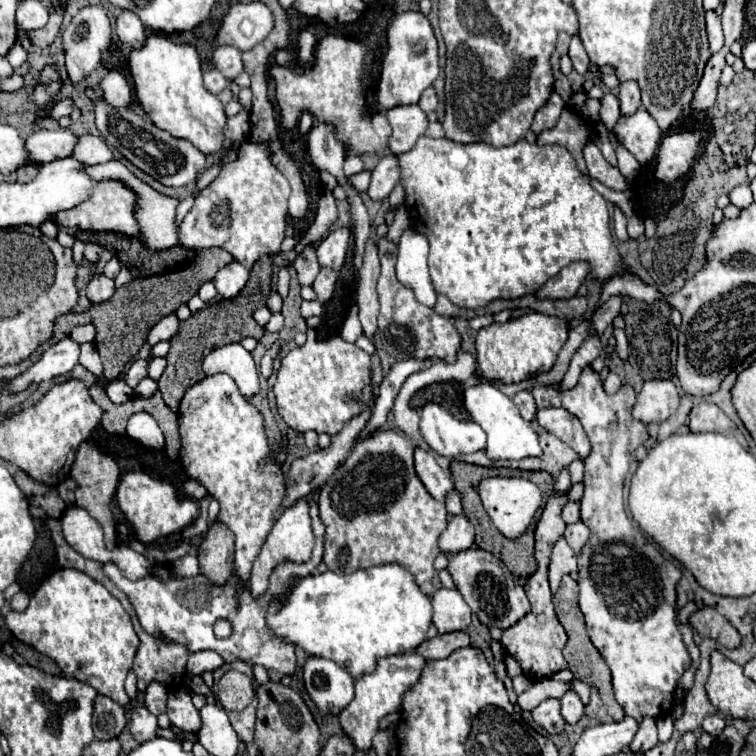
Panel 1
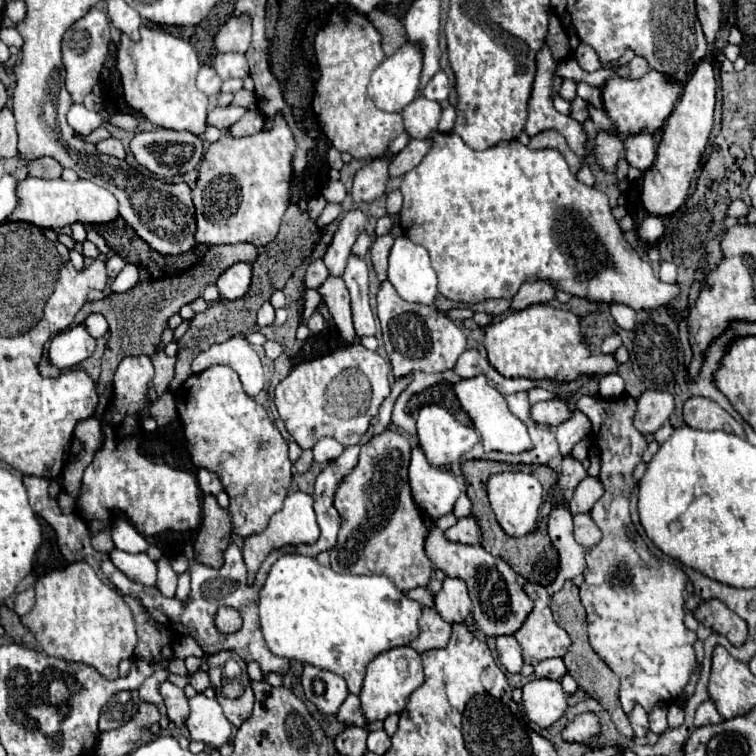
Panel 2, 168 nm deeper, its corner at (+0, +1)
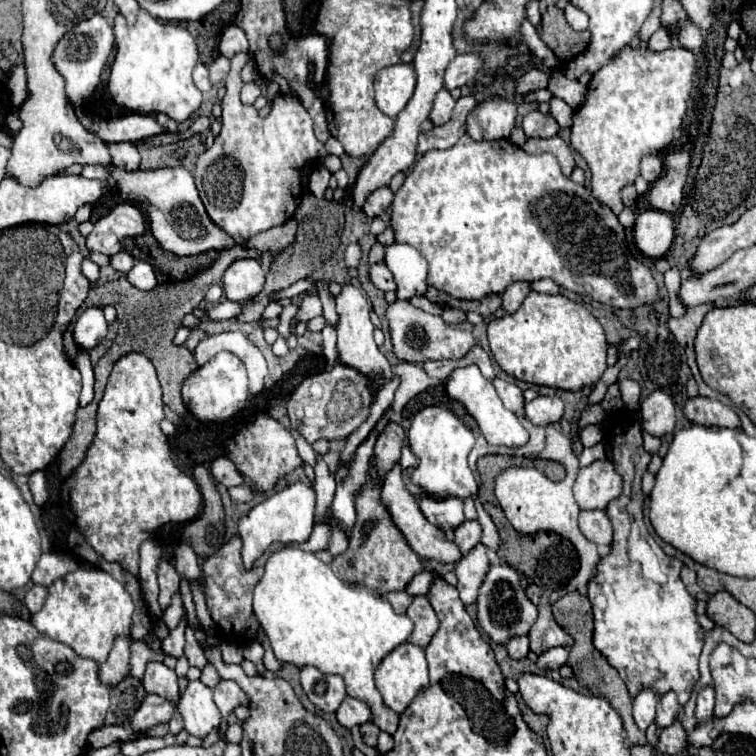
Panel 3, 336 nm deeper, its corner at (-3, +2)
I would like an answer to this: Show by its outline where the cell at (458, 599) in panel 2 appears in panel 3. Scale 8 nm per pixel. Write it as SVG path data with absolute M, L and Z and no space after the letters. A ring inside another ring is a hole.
M483 544L475 546L471 552L465 554L463 560L457 562L455 574L457 574L457 590L459 598L465 606L473 604L477 600L477 590L489 570L489 558L487 558L487 548Z

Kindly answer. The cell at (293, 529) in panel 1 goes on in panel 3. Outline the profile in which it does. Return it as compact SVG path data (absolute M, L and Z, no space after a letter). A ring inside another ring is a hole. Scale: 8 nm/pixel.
M303 482L289 484L283 490L269 494L261 504L257 504L241 522L239 536L243 540L243 564L245 570L253 568L253 562L273 544L273 542L305 542L315 524L315 490Z

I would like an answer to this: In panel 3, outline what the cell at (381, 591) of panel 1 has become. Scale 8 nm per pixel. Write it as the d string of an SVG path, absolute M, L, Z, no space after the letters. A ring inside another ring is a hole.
M283 548L275 554L271 554L271 558L265 564L265 574L259 580L259 584L255 586L255 594L253 594L253 612L259 620L259 624L263 626L269 644L275 652L275 658L279 662L287 662L293 666L315 666L325 674L339 674L345 684L347 684L347 694L363 700L369 704L369 708L373 710L373 722L393 734L397 730L399 724L399 716L393 710L387 710L387 706L383 706L381 694L375 688L373 682L373 672L377 668L377 664L381 662L381 658L385 658L393 648L397 648L399 644L403 644L411 632L413 632L413 622L409 620L409 616L405 612L395 612L393 606L389 604L389 600L385 596L381 596L379 592L363 586L363 584L347 584L345 580L341 580L339 576L333 574L331 566L321 562L313 552L303 552L299 548Z

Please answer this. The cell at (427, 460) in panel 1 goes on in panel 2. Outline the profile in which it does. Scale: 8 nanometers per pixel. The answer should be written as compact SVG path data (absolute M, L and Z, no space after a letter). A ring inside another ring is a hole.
M420 447L412 449L408 483L412 487L412 499L416 499L416 505L424 511L424 517L432 521L452 513L452 507L460 495L456 477L430 465Z

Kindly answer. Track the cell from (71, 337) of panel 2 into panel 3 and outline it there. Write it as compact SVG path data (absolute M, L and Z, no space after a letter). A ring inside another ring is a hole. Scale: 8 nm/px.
M87 308L75 322L73 340L79 350L95 348L107 336L107 322L101 308Z

